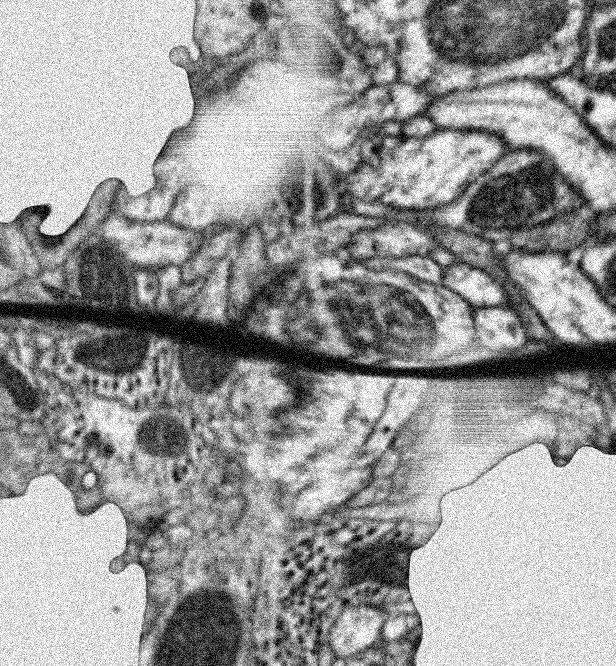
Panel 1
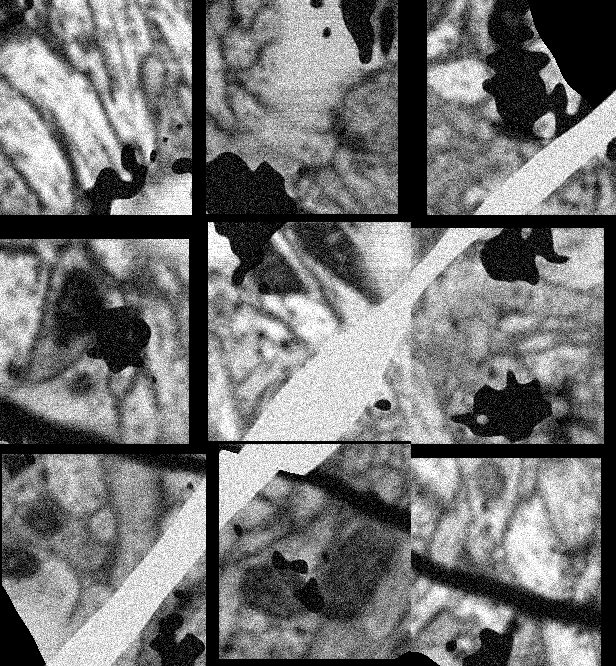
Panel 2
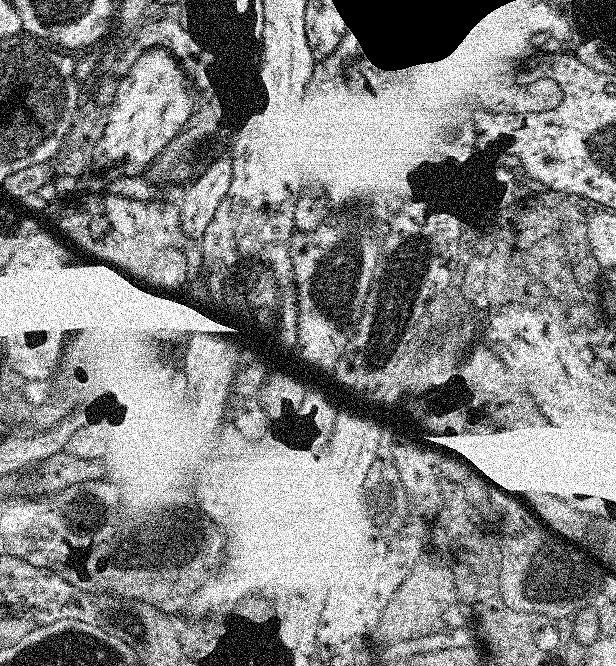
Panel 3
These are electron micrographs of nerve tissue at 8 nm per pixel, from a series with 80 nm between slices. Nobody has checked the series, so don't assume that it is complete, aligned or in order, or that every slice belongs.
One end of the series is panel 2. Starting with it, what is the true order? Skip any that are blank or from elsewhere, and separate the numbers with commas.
2, 3, 1

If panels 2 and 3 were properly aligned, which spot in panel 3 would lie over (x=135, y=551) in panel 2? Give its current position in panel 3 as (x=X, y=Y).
(x=37, y=432)

